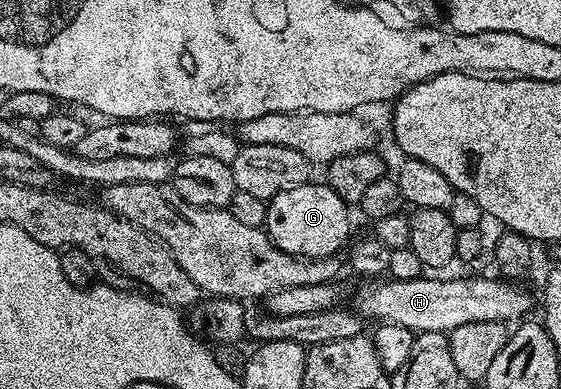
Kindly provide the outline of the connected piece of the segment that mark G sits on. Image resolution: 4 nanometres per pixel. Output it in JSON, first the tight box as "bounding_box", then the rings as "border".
{"bounding_box":[265,180,351,258],"border":[[[311,180],[304,186],[288,188],[269,198],[266,204],[265,231],[271,242],[298,258],[333,258],[338,249],[349,243],[351,207],[332,188]]]}

